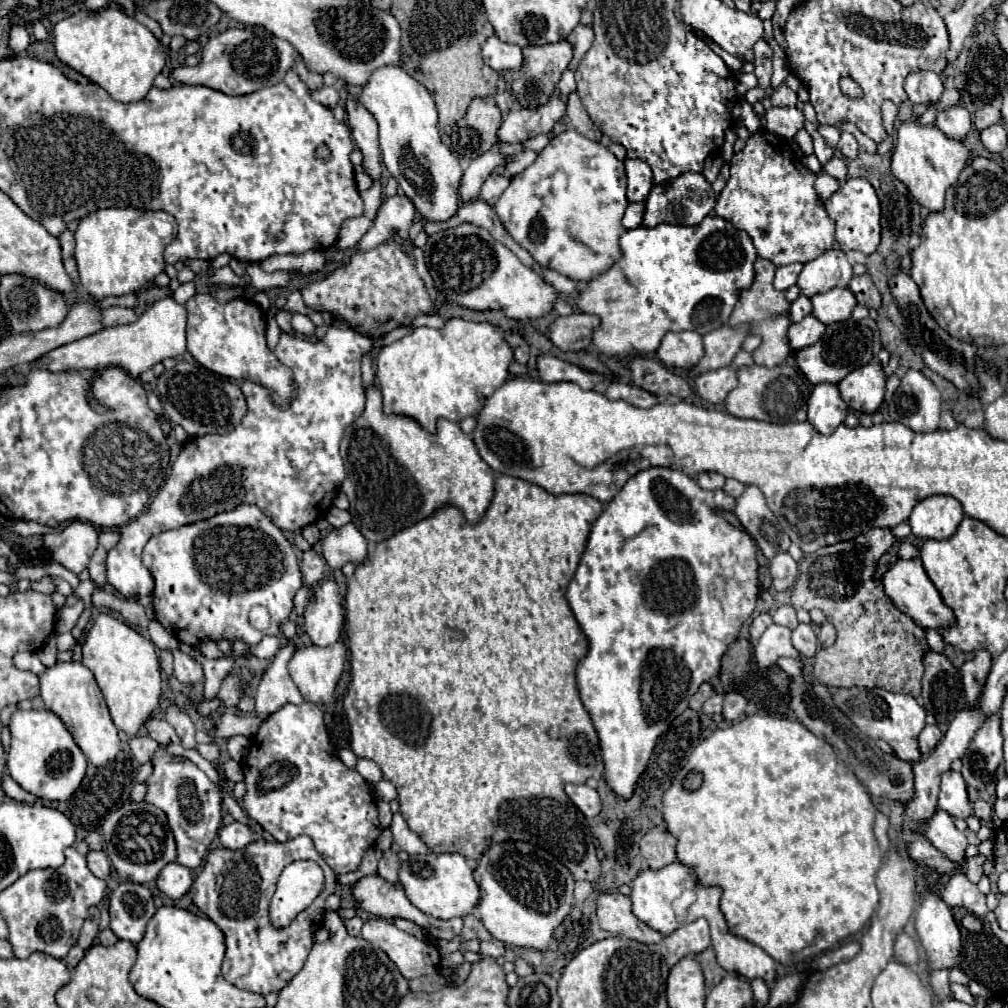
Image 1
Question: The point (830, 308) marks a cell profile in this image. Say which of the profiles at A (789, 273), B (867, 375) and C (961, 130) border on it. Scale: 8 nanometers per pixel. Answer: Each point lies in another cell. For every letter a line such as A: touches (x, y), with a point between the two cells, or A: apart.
A: apart
B: apart
C: apart

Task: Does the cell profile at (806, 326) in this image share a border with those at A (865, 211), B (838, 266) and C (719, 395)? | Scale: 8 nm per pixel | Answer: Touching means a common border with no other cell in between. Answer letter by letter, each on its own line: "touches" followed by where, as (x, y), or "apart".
A: apart
B: apart
C: apart

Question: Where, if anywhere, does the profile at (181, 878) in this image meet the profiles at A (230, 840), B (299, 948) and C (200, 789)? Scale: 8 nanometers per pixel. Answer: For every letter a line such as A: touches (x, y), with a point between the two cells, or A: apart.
A: apart
B: touches (191, 883)
C: touches (184, 866)

